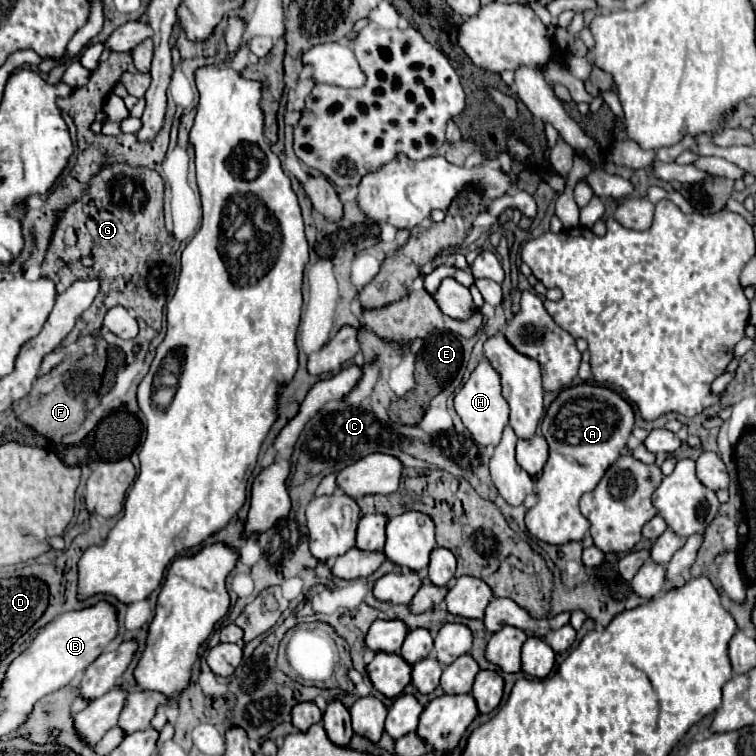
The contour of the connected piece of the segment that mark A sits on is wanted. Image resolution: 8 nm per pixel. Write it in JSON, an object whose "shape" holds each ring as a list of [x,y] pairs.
{"shape":[[[592,383],[566,387],[558,393],[542,419],[542,435],[550,445],[550,457],[536,479],[540,501],[526,513],[528,531],[546,543],[582,541],[588,519],[580,513],[580,497],[604,477],[606,469],[622,455],[634,429],[634,409],[616,391]]]}

